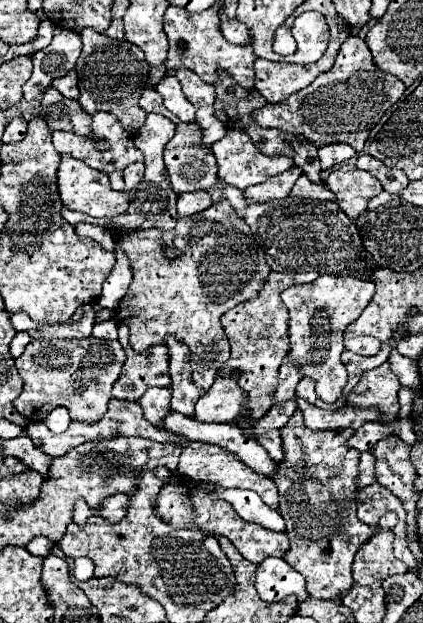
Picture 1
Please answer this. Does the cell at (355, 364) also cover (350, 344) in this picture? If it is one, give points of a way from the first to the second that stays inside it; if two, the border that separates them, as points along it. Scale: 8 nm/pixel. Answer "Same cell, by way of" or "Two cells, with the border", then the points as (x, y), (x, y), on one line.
Two cells, with the border (346, 350), (356, 353), (357, 355), (362, 355), (363, 357), (375, 356), (379, 354), (379, 351), (382, 348), (382, 342)

